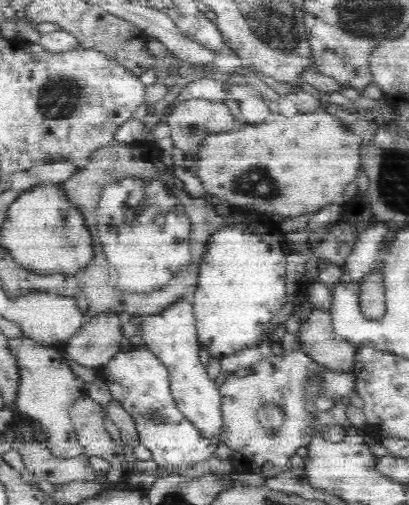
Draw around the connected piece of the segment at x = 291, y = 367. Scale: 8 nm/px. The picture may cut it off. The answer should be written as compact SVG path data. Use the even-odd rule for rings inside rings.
M287 350L281 354L275 352L269 360L261 360L256 366L256 371L250 376L234 377L227 376L224 381L218 381L218 389L221 393L221 404L223 416L226 419L226 434L222 436L222 441L233 450L233 460L235 462L253 462L253 472L260 477L273 477L280 472L290 468L289 460L295 455L296 450L305 446L309 442L309 430L307 426L306 404L303 402L303 376L308 373L321 373L326 379L326 388L330 394L349 394L354 391L355 381L351 372L333 371L315 361L306 350ZM277 406L283 414L283 421L276 429L264 419L263 408L273 408Z

